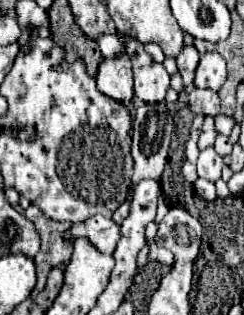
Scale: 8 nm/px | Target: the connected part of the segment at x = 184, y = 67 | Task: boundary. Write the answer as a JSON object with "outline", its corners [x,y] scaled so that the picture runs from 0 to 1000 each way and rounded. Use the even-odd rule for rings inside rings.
{"outline":[[[754,149],[746,175],[730,175],[721,200],[730,200],[730,232],[754,251],[754,276],[787,276],[795,270],[803,213],[820,200],[820,175],[811,175],[803,149]]]}

